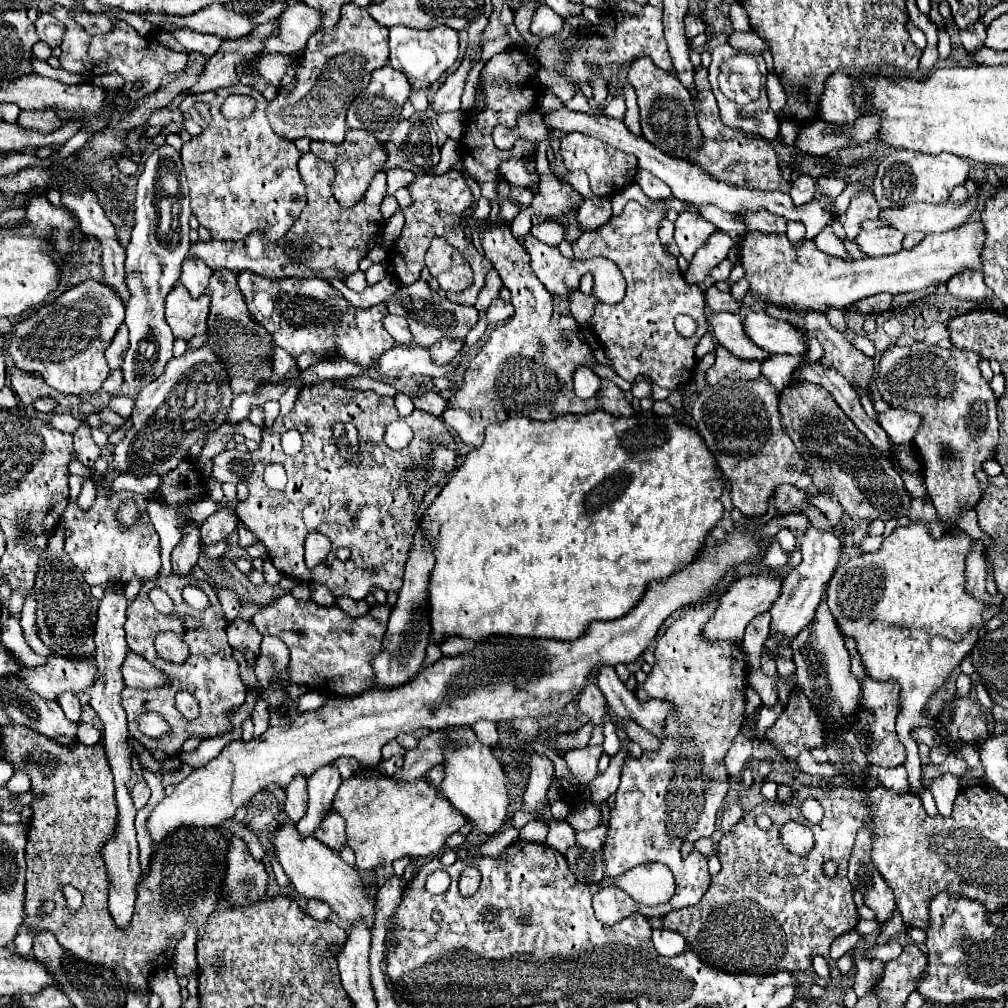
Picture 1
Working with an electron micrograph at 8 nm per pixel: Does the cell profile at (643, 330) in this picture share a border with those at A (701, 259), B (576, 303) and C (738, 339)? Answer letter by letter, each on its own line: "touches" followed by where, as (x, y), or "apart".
A: touches (689, 281)
B: touches (592, 314)
C: touches (708, 323)

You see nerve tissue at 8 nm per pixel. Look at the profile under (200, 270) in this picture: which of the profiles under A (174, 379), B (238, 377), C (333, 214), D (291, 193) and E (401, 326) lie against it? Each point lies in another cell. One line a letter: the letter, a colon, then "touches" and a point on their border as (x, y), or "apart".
A: apart
B: touches (209, 281)
C: touches (203, 261)
D: apart
E: apart

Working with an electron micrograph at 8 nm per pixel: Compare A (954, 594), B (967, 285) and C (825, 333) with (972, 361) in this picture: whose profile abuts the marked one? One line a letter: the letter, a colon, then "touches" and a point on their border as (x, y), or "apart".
A: touches (954, 533)
B: apart
C: touches (873, 378)

